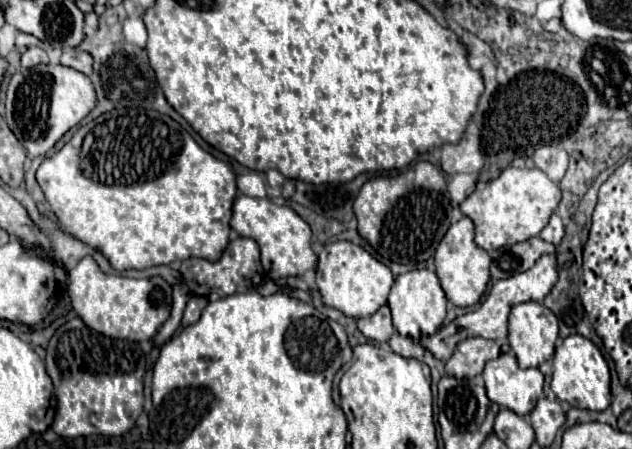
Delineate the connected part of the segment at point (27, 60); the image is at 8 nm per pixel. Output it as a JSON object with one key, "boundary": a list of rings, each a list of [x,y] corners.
{"boundary":[[[30,47],[24,55],[22,55],[22,67],[24,69],[30,69],[34,65],[40,65],[40,63],[48,63],[48,55],[44,49],[40,47]]]}

